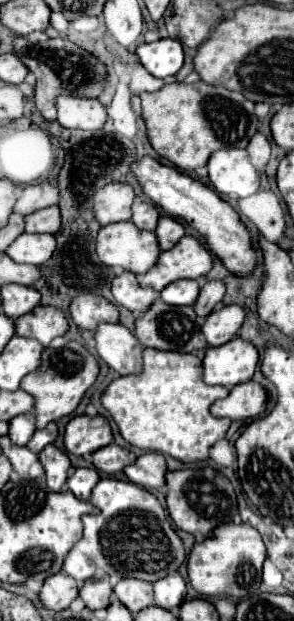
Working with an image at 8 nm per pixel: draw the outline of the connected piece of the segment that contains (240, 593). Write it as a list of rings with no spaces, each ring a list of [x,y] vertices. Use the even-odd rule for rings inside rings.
[[[226,523],[216,527],[210,537],[196,543],[188,555],[190,585],[206,597],[228,595],[234,599],[248,597],[260,589],[262,563],[266,559],[264,541],[250,523]]]

